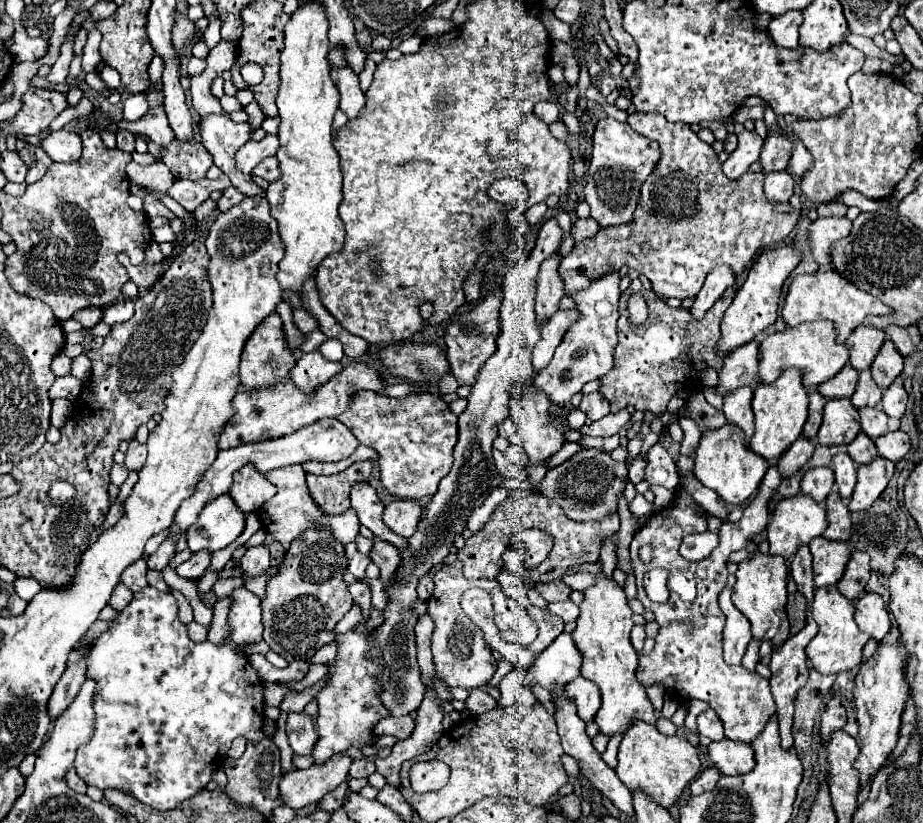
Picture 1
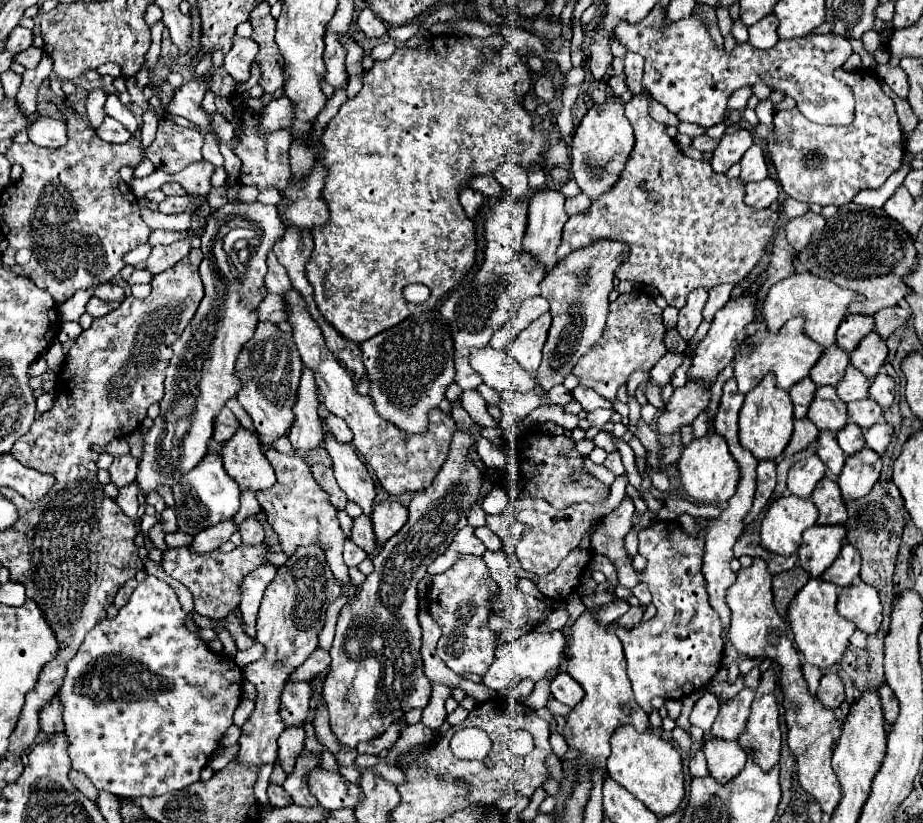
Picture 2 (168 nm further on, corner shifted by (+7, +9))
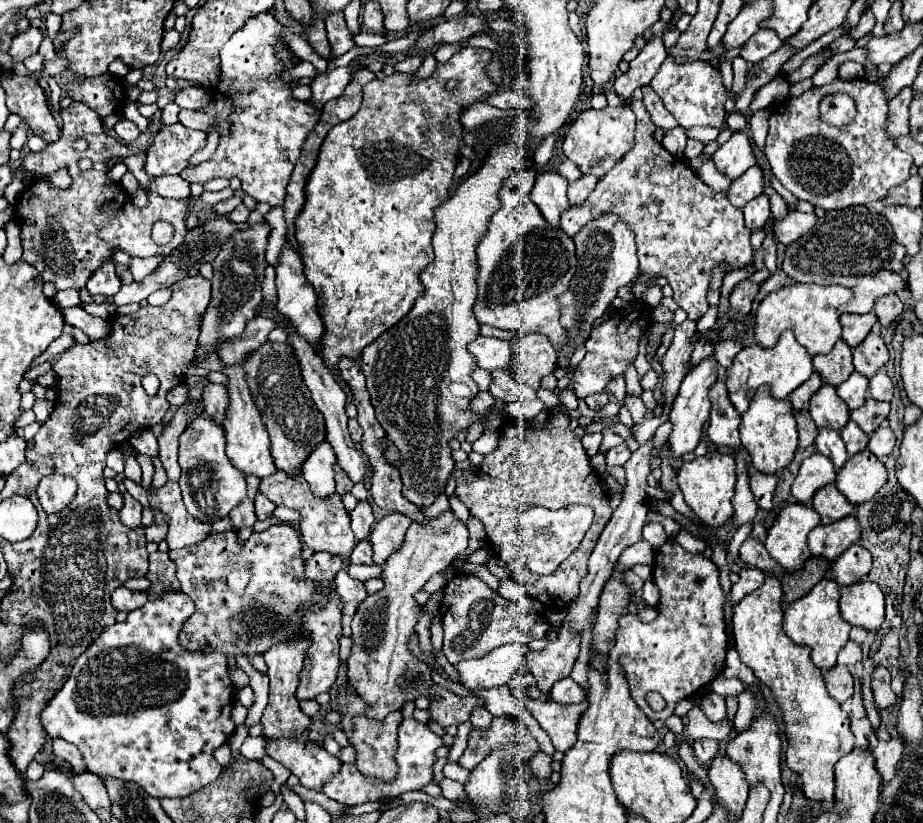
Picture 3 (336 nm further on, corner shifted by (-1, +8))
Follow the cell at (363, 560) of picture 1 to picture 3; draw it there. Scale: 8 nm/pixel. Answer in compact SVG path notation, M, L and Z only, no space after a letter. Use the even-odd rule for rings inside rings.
M361 540L351 552L353 564L373 564L373 546L369 540Z

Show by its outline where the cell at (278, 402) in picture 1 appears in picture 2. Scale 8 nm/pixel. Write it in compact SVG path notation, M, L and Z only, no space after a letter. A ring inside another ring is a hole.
M223 407L219 411L219 415L215 417L215 423L213 423L213 441L225 443L227 439L233 437L237 427L239 427L239 421L235 419L235 415L227 407Z

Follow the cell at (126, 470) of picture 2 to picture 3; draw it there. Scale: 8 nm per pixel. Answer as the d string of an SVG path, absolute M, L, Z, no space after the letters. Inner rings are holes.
M123 492L123 508L121 508L121 520L125 526L129 528L137 528L141 526L141 504L135 502L135 498L129 494L129 492Z

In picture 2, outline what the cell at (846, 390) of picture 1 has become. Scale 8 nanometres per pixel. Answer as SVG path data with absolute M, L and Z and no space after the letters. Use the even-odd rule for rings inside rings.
M831 345L831 347L823 349L819 361L809 371L809 377L817 385L833 385L835 387L843 379L847 365L849 365L849 355L843 349L839 349L837 345Z

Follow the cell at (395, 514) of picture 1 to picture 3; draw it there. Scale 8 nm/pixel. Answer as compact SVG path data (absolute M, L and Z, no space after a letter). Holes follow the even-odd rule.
M399 512L387 514L385 518L381 518L373 526L369 540L373 544L375 564L383 566L387 556L391 556L403 544L403 538L405 538L405 532L407 532L409 526L411 526L411 520L405 514L399 514Z

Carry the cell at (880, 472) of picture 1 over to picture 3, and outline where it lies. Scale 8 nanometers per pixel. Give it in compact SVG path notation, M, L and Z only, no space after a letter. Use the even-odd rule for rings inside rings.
M863 450L851 456L845 462L843 470L837 472L835 486L847 496L851 504L861 504L869 502L885 482L887 482L885 464L869 450Z

